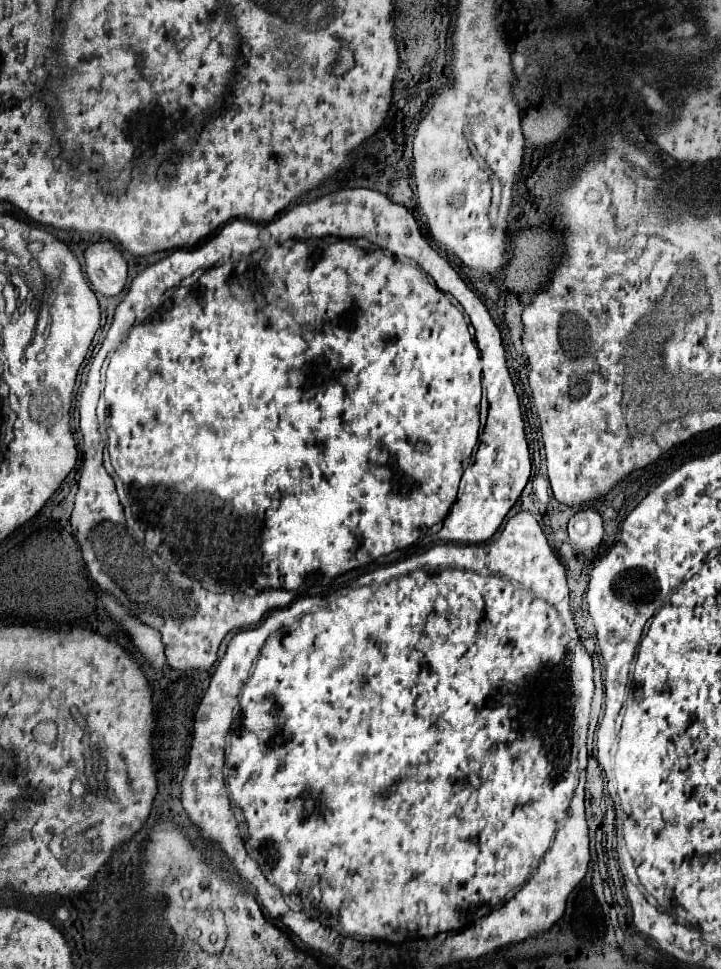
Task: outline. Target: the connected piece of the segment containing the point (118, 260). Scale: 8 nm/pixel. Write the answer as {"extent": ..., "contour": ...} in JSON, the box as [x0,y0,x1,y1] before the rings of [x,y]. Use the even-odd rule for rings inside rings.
{"extent":[85,237,127,297],"contour":[[[105,237],[93,239],[87,247],[85,271],[93,289],[107,297],[119,295],[127,281],[127,261],[111,241],[105,241]]]}

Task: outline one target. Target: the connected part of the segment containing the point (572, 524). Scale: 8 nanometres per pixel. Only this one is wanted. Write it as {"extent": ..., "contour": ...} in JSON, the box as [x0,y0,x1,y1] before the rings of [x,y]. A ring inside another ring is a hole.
{"extent":[569,509,603,553],"contour":[[[581,509],[569,521],[569,543],[575,551],[587,553],[599,547],[603,539],[603,523],[601,515],[593,509]]]}

